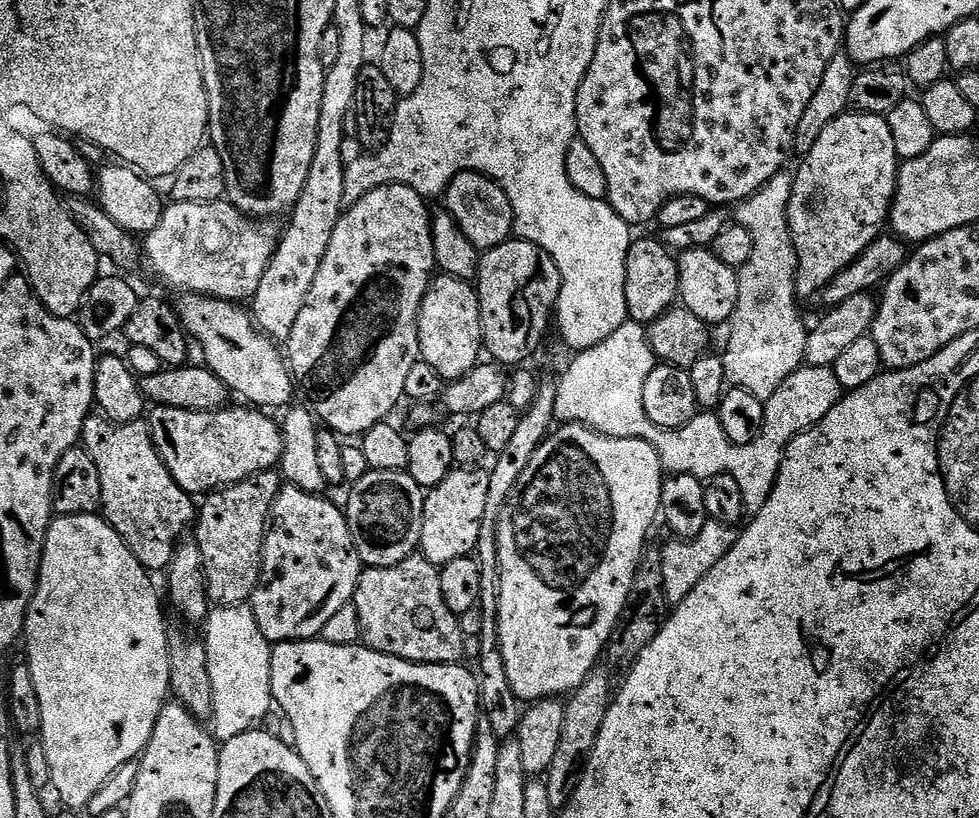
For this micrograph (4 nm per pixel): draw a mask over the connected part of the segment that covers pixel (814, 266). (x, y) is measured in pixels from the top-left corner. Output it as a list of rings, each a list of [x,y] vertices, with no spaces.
[[[853,111],[831,120],[801,160],[804,161],[800,169],[792,176],[792,193],[788,198],[788,235],[791,251],[792,248],[796,251],[794,292],[803,298],[815,297],[881,235],[880,227],[885,227],[896,188],[898,157],[887,119],[880,114]]]

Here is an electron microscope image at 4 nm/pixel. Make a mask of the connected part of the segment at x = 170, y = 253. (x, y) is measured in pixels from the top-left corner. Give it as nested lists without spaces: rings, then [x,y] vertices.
[[[201,198],[199,200],[182,200],[177,199],[175,201],[176,204],[168,204],[165,207],[164,212],[161,214],[161,220],[158,222],[156,227],[152,230],[152,232],[147,233],[143,237],[142,244],[142,252],[144,248],[144,252],[148,255],[148,260],[152,263],[152,268],[157,272],[160,276],[165,276],[166,279],[169,280],[170,283],[173,284],[176,288],[184,288],[180,290],[187,290],[189,293],[203,293],[206,296],[214,296],[221,300],[230,300],[233,302],[243,301],[244,296],[244,284],[248,284],[248,286],[255,286],[258,282],[262,282],[262,274],[266,270],[266,266],[272,260],[272,255],[276,252],[276,246],[278,243],[278,228],[276,232],[276,228],[274,223],[272,222],[257,222],[255,219],[249,218],[239,211],[229,201],[227,198],[221,198],[221,200],[216,200],[220,198]]]

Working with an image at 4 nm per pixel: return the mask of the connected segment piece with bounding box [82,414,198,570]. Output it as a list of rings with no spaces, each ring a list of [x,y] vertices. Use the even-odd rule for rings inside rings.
[[[92,414],[89,415],[88,421],[84,424],[84,434],[82,437],[82,447],[85,452],[90,454],[90,458],[94,458],[94,466],[98,466],[98,478],[102,478],[102,502],[100,508],[102,509],[102,515],[105,520],[108,521],[113,530],[121,536],[126,542],[126,546],[130,546],[130,550],[134,554],[134,558],[138,558],[138,562],[144,565],[149,570],[167,569],[168,563],[172,560],[172,549],[177,543],[178,538],[185,533],[188,524],[193,523],[194,517],[197,515],[198,508],[194,503],[192,505],[193,497],[189,493],[182,490],[182,486],[178,486],[178,482],[174,482],[174,478],[170,474],[170,470],[162,462],[162,458],[157,454],[155,446],[152,444],[152,433],[148,431],[147,423],[137,422],[134,424],[113,424],[111,420],[105,420],[103,415]]]

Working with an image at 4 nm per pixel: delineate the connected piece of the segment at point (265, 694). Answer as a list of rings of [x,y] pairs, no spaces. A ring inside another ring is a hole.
[[[247,603],[243,604],[226,604],[223,606],[216,606],[209,611],[207,620],[203,621],[202,628],[204,628],[204,635],[202,641],[206,650],[206,666],[209,667],[210,687],[213,691],[213,712],[211,716],[211,723],[216,723],[215,731],[217,733],[224,732],[223,734],[235,734],[238,732],[249,731],[264,715],[268,712],[268,707],[273,707],[274,701],[272,699],[272,683],[270,682],[270,658],[272,657],[272,644],[264,635],[258,626],[258,622],[254,618],[251,607]]]

